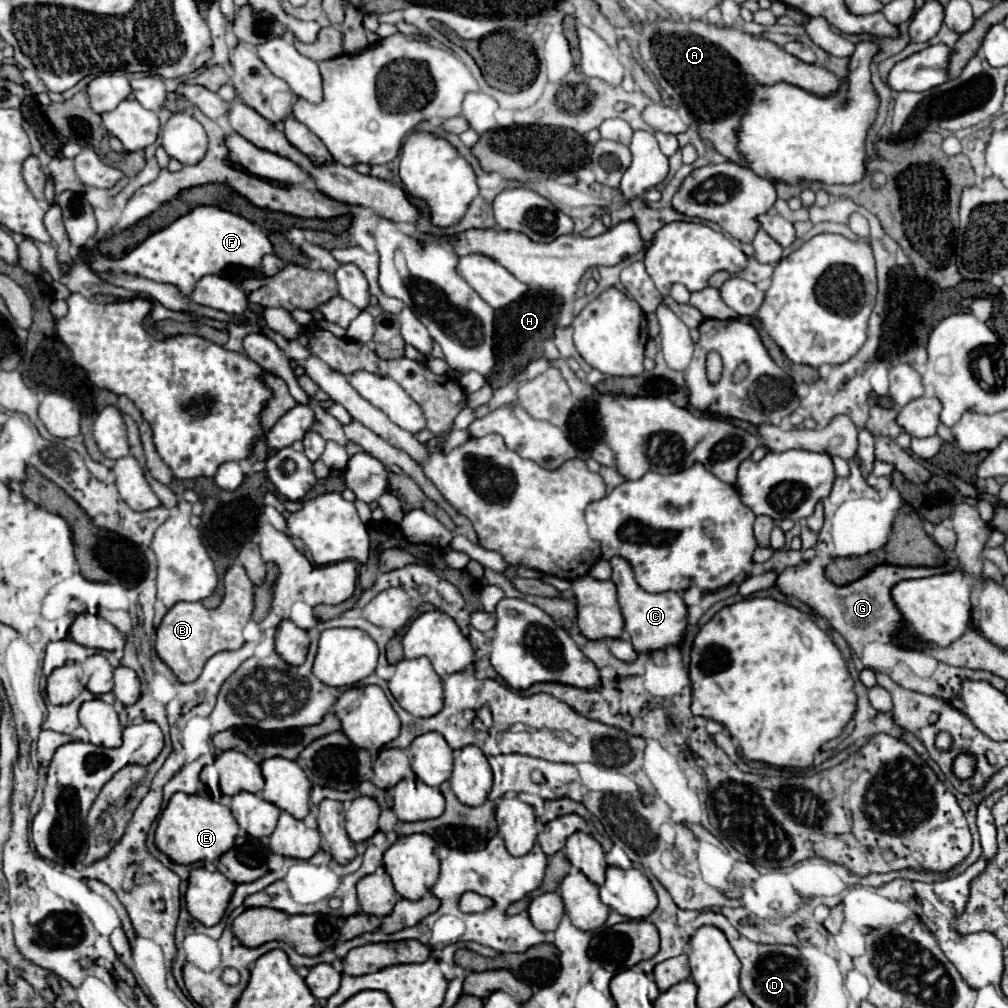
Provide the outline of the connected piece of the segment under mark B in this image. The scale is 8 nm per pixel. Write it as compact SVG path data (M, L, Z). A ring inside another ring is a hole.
M234 564L224 576L224 588L226 594L218 608L208 610L202 606L202 602L178 602L162 618L160 630L156 630L156 654L170 666L180 682L194 682L200 676L204 662L216 652L238 650L244 644L242 630L252 616L254 586L248 580L244 568L240 564Z

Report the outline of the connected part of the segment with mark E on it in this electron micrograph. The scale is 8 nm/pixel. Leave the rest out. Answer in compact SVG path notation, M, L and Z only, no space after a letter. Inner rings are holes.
M176 792L170 798L166 810L160 814L156 826L156 846L176 864L218 860L224 852L228 852L234 846L236 832L238 832L238 822L224 804L214 802L208 796L198 796L198 794L190 796L184 792Z

